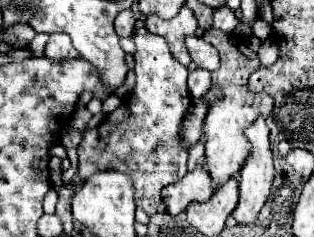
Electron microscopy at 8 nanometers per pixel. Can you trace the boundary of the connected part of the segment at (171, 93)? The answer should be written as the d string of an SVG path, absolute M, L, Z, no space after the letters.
M145 27L137 29L133 35L133 41L137 45L135 53L135 89L123 103L105 117L105 121L97 127L97 131L87 129L83 133L83 141L79 145L79 177L85 181L95 171L103 169L117 169L131 177L135 185L135 203L141 207L147 215L155 215L161 205L161 189L169 183L179 181L187 173L187 147L183 145L181 127L183 119L191 105L191 93L187 89L187 75L189 69L173 59L167 41L161 35L149 33Z

